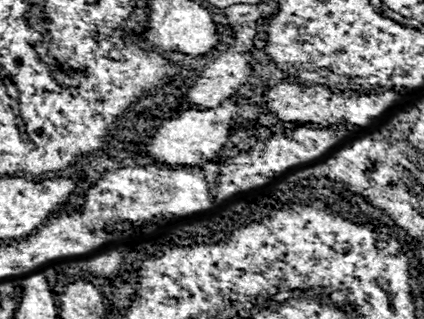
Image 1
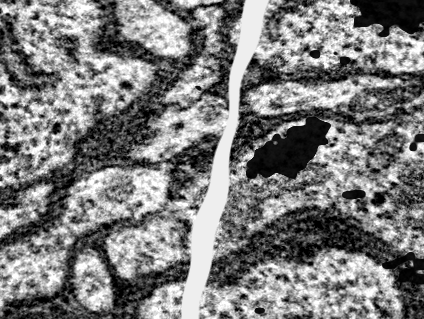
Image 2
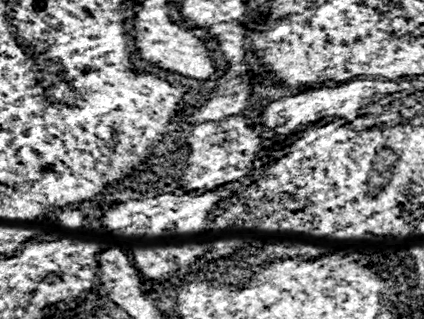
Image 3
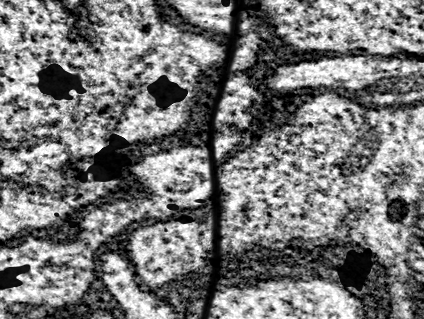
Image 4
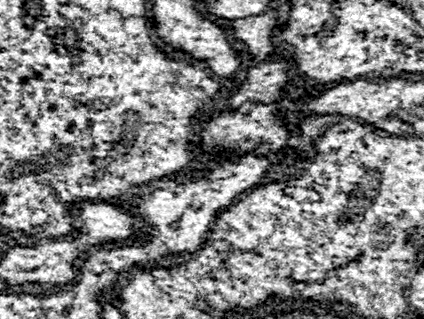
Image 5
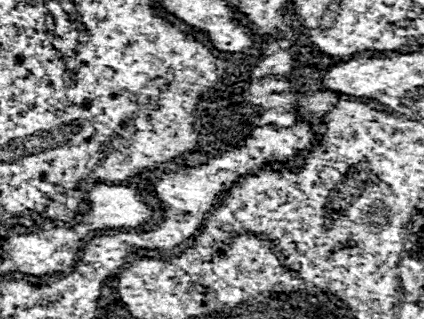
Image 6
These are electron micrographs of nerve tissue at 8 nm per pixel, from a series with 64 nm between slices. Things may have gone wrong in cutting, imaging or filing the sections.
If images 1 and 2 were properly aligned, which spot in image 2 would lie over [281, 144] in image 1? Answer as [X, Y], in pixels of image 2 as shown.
[252, 143]

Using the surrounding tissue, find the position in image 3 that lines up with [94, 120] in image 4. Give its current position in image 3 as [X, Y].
[85, 165]

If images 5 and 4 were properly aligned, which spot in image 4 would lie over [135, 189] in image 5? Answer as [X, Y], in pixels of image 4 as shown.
[148, 151]

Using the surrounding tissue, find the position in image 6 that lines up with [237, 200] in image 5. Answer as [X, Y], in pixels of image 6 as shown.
[233, 180]

